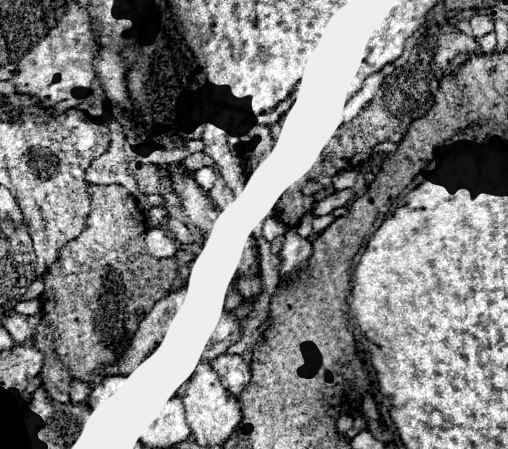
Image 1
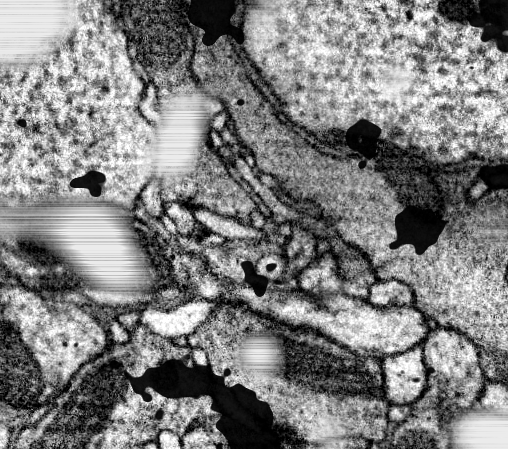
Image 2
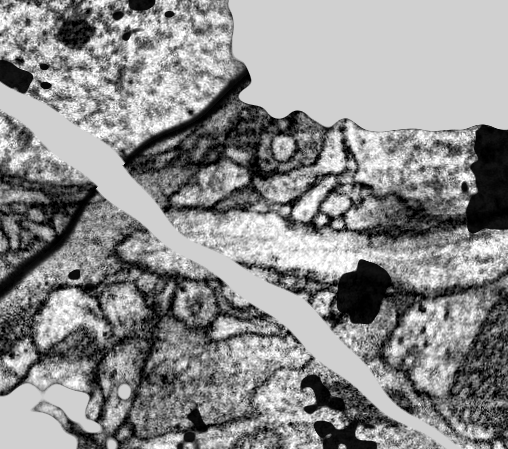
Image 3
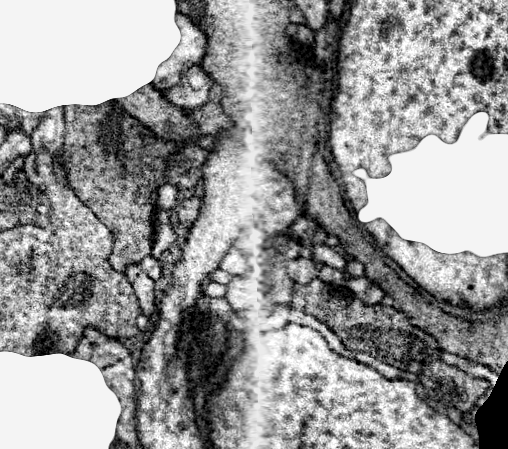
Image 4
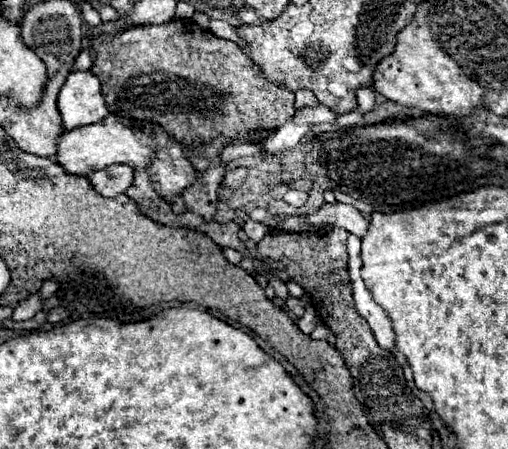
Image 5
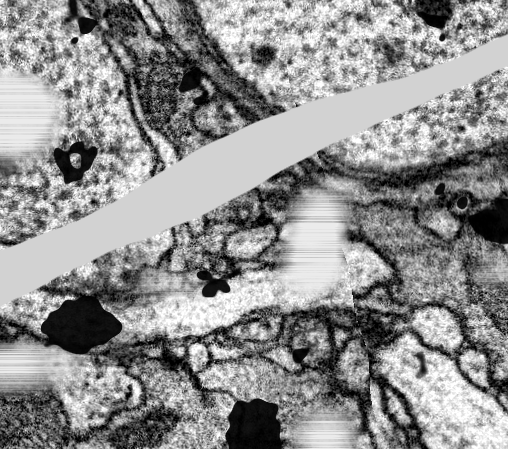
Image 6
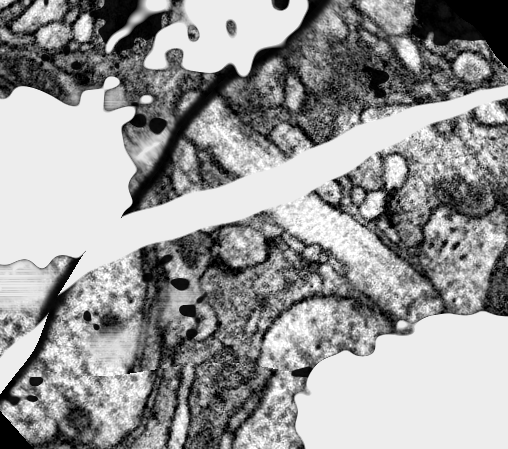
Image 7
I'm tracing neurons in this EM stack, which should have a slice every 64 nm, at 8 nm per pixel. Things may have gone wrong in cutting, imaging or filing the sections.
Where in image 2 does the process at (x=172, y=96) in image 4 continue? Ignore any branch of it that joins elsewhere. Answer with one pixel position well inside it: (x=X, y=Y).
(x=384, y=294)

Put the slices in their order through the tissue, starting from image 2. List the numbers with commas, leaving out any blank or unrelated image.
2, 5, 1, 4, 3, 6, 7

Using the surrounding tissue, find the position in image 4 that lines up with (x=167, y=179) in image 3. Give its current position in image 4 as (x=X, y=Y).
(x=289, y=150)

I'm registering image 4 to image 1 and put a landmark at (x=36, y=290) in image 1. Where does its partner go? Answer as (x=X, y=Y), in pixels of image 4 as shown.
(x=42, y=173)

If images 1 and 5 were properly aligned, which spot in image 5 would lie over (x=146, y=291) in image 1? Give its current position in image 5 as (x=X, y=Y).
(x=186, y=127)

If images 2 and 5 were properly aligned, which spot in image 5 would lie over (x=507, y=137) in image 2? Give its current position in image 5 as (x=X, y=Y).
(x=22, y=359)

